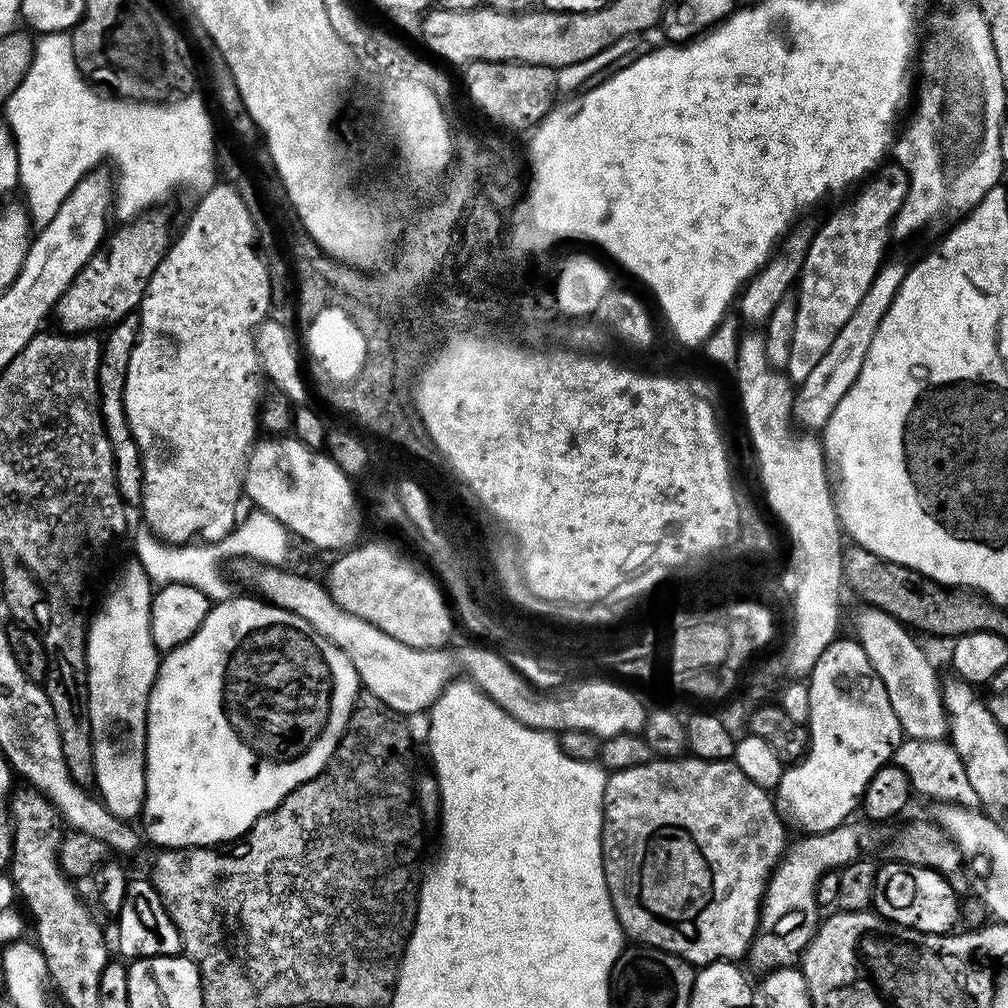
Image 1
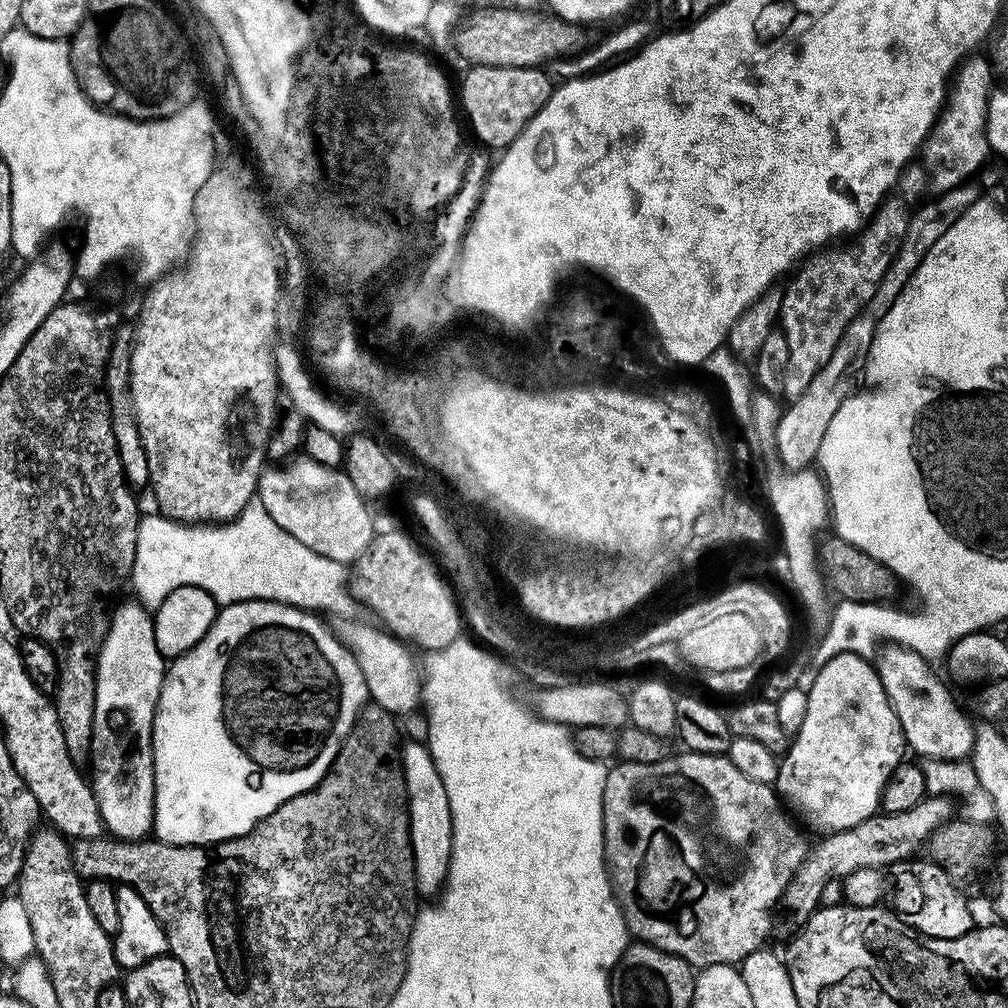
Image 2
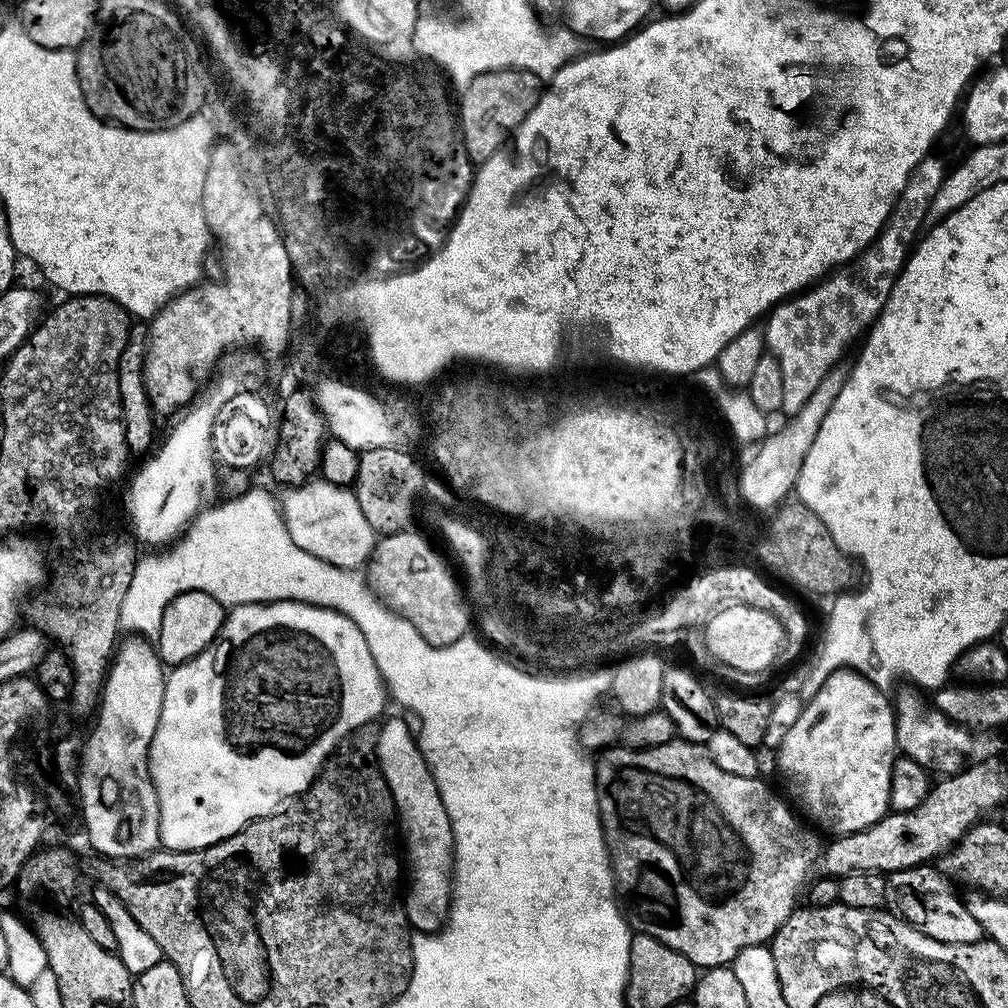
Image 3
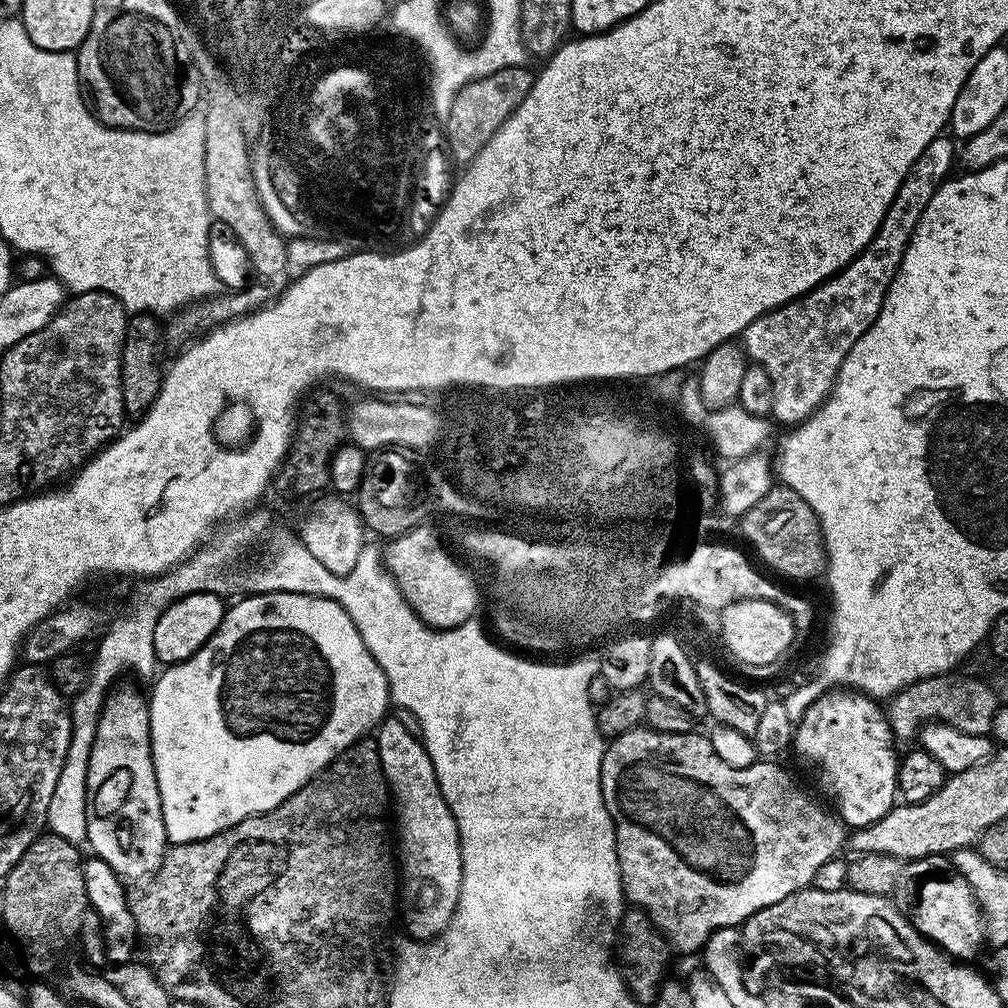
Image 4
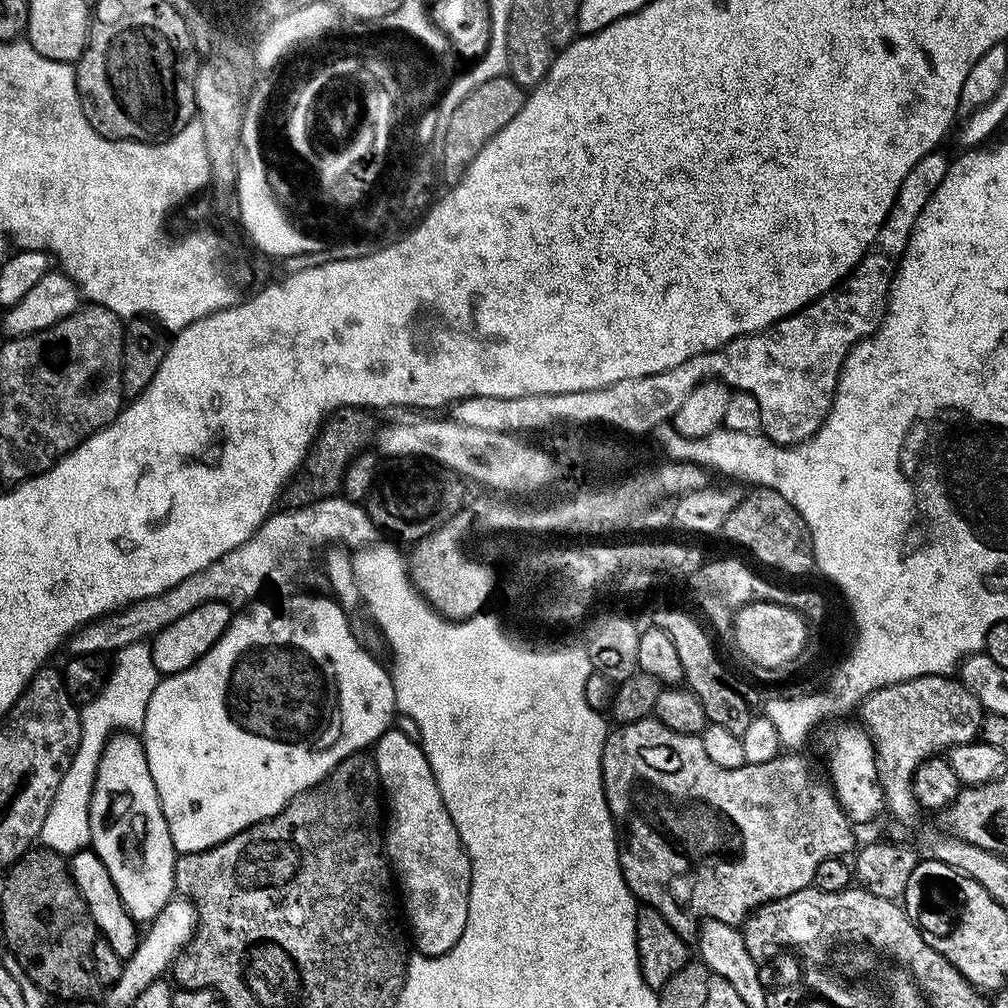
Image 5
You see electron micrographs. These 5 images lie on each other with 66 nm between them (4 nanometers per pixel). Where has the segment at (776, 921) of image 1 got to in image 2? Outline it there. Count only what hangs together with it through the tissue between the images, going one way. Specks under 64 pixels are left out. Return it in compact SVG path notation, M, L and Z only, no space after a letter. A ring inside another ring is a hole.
M925 795L922 802L918 802L918 806L914 806L910 810L902 810L902 814L877 814L871 816L866 822L862 822L858 826L854 826L850 830L842 830L841 832L833 832L825 835L820 845L813 847L809 851L808 857L804 859L804 865L797 870L794 878L789 882L788 889L784 892L782 901L783 907L788 907L788 912L798 922L804 922L818 908L820 908L820 895L822 894L822 886L826 886L826 882L830 882L834 878L843 878L846 874L850 874L850 870L854 870L858 866L874 866L875 868L884 868L899 864L903 861L913 859L917 855L916 852L925 847L930 838L930 834L934 834L934 830L938 830L940 824L946 824L954 816L954 804L948 796L932 796Z

